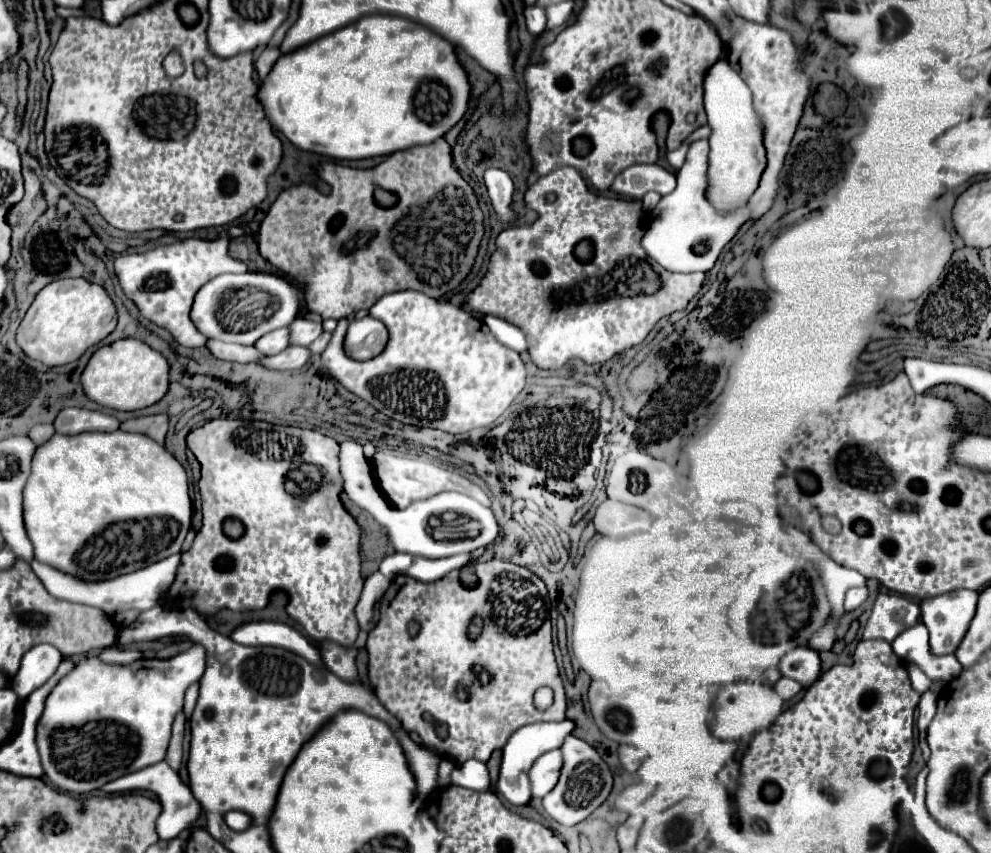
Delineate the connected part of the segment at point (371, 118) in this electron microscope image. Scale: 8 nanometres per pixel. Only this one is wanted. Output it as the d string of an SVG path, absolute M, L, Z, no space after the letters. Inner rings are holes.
M373 14L373 16L363 16L357 22L331 32L329 36L323 36L321 40L315 40L311 44L307 44L305 48L299 48L297 52L285 54L281 56L273 70L269 72L269 76L263 80L263 86L259 90L259 100L265 108L265 114L269 118L269 122L281 130L285 134L285 138L299 150L307 150L307 152L315 152L321 156L329 156L329 158L339 158L339 160L363 160L369 156L385 156L385 154L393 154L399 150L407 150L411 146L417 144L433 144L435 140L443 138L467 112L469 108L469 96L471 96L471 84L467 78L465 68L459 64L455 48L451 42L447 42L445 38L441 38L439 34L435 34L433 30L407 20L407 18L397 18L391 14Z

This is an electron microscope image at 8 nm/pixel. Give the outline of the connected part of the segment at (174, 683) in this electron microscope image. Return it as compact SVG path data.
M193 644L189 650L167 658L141 658L129 666L105 664L99 658L85 658L65 676L49 694L45 702L45 716L37 730L37 746L47 778L53 786L65 792L85 794L99 790L103 784L147 768L165 760L167 746L171 740L171 724L183 710L183 694L189 684L197 682L205 672L205 648Z

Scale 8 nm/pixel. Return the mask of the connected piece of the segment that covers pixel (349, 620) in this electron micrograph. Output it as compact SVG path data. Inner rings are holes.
M215 418L211 422L207 422L205 426L193 430L187 436L187 446L191 448L191 452L197 456L199 464L201 464L201 482L199 482L199 490L201 490L201 498L203 498L203 528L201 532L195 536L195 542L191 546L191 552L183 554L183 568L187 572L189 566L189 576L177 576L177 580L173 582L173 586L167 592L167 598L171 604L177 604L181 608L193 608L199 614L213 614L219 608L229 608L229 610L263 610L267 608L271 594L275 592L283 592L287 596L287 606L285 612L289 614L291 620L295 620L297 624L303 626L305 634L311 636L313 640L321 642L321 640L333 640L341 646L351 648L351 644L355 644L357 634L359 634L359 624L355 618L355 606L357 600L361 596L363 590L363 576L361 576L361 556L359 556L359 538L361 538L361 528L355 522L355 518L343 508L339 494L343 492L343 478L339 472L339 444L325 436L319 434L315 430L303 430L303 428L293 428L293 426L275 426L269 422L259 422L259 420L231 420L231 418ZM301 464L309 464L309 488L305 488L305 482L301 482L301 492L287 492L285 484L289 480L289 474L293 470L299 470Z

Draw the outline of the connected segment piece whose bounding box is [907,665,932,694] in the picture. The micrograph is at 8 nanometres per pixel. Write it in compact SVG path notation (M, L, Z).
M908 665L907 670L913 688L920 694L926 692L932 681L916 665Z

